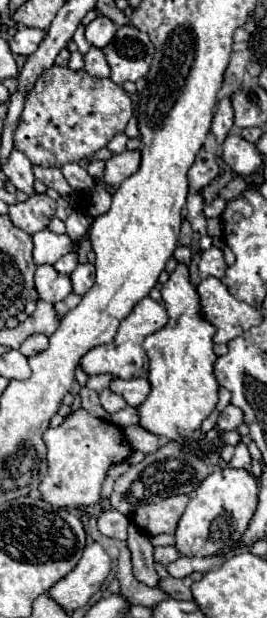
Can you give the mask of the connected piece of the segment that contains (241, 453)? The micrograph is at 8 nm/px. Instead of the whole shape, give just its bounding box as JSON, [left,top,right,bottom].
[229,443,251,469]

